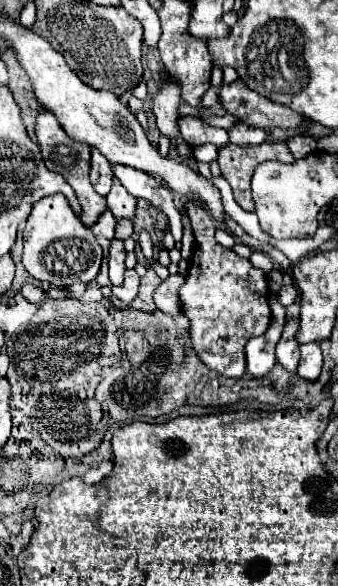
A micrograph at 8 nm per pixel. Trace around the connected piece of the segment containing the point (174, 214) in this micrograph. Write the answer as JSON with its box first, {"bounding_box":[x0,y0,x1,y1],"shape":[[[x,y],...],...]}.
{"bounding_box":[114,166,183,242],"shape":[[[114,166],[114,176],[122,182],[122,186],[136,198],[144,198],[148,204],[152,204],[158,212],[164,212],[170,220],[170,230],[176,242],[180,242],[183,236],[182,216],[176,204],[174,194],[166,184],[156,180],[154,176],[146,172],[138,172],[136,168],[128,166]]]}

